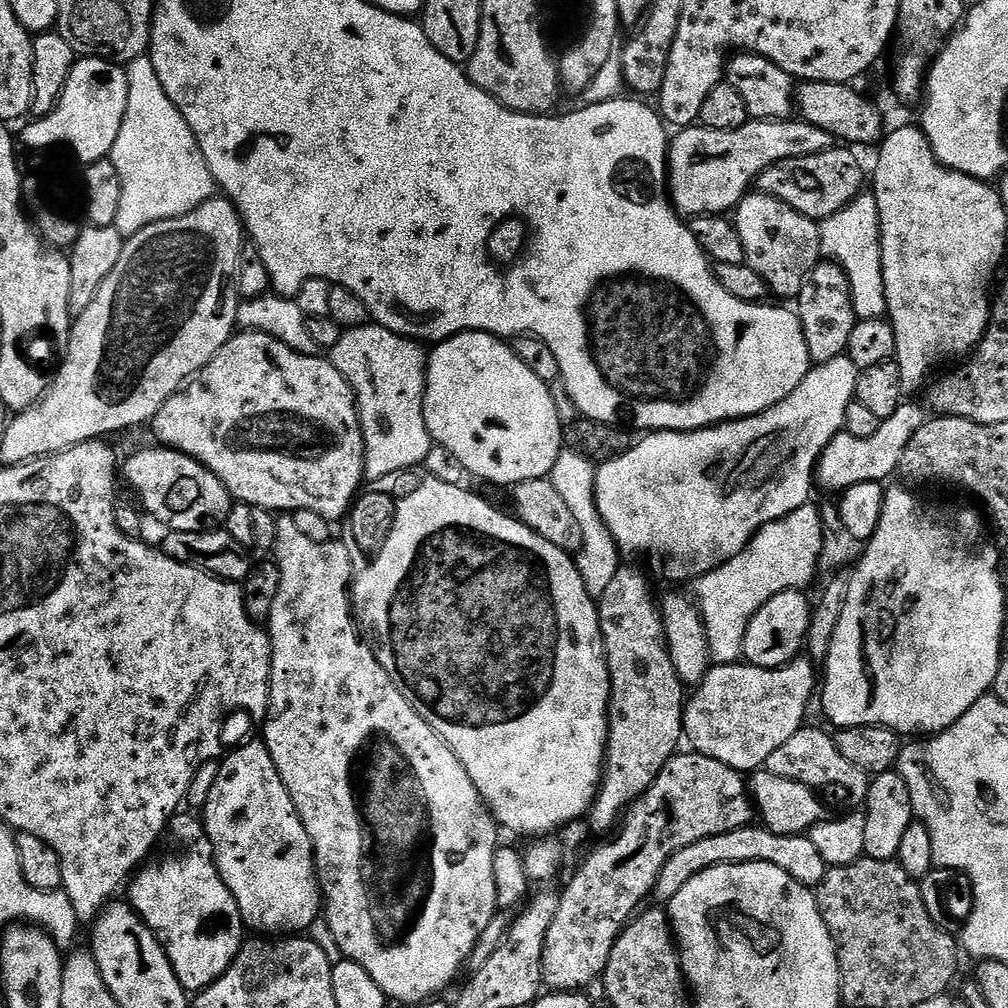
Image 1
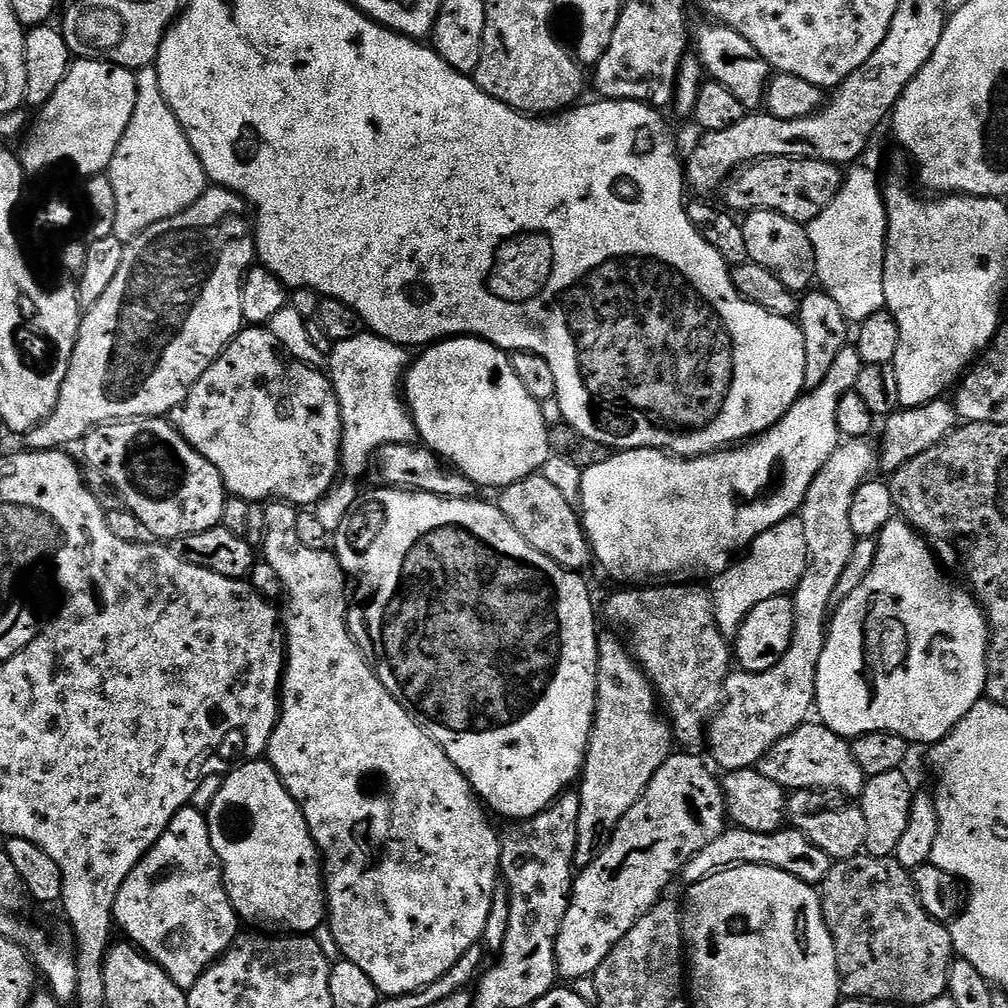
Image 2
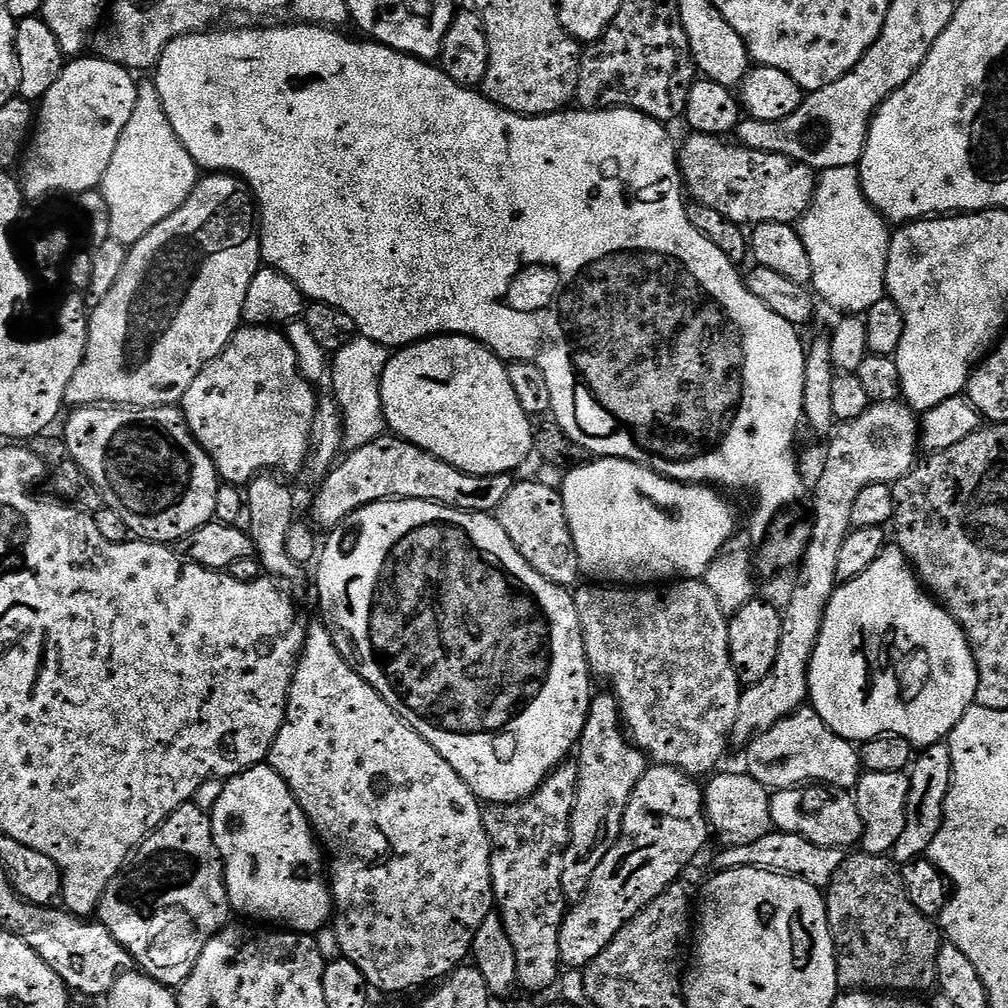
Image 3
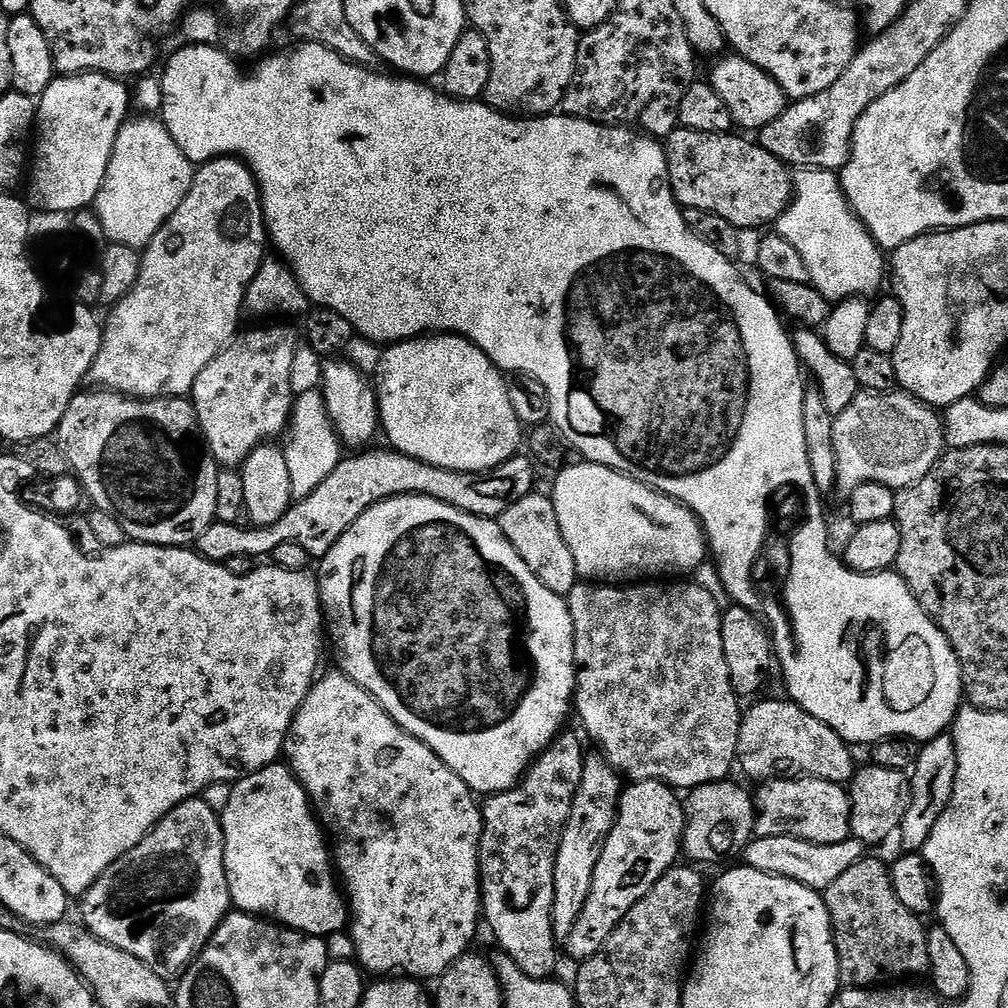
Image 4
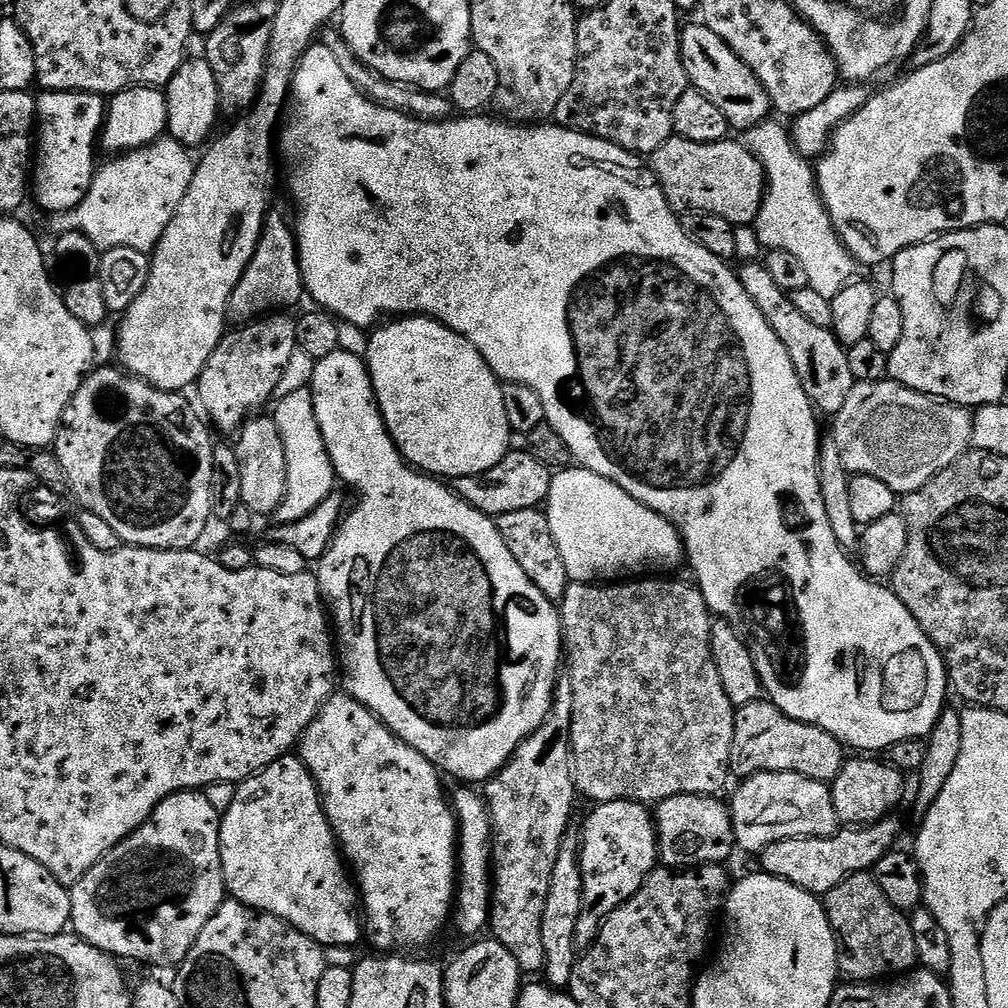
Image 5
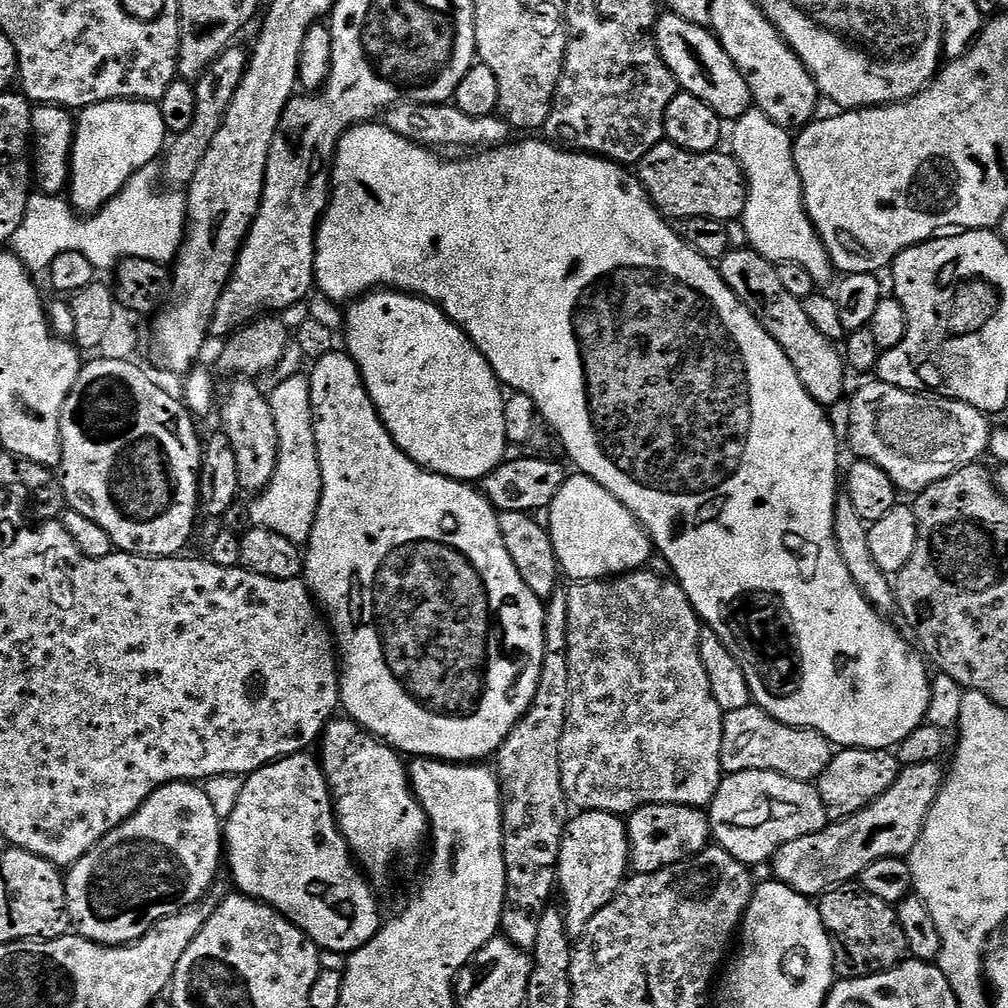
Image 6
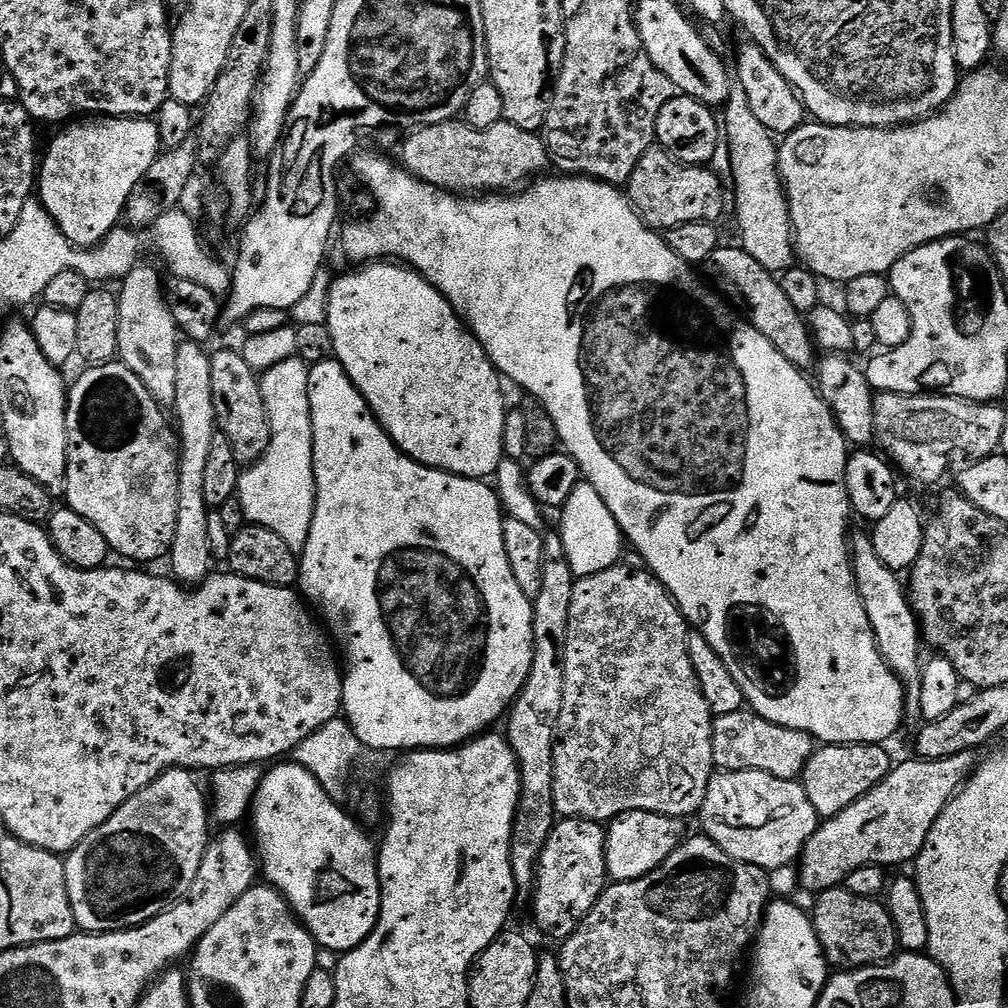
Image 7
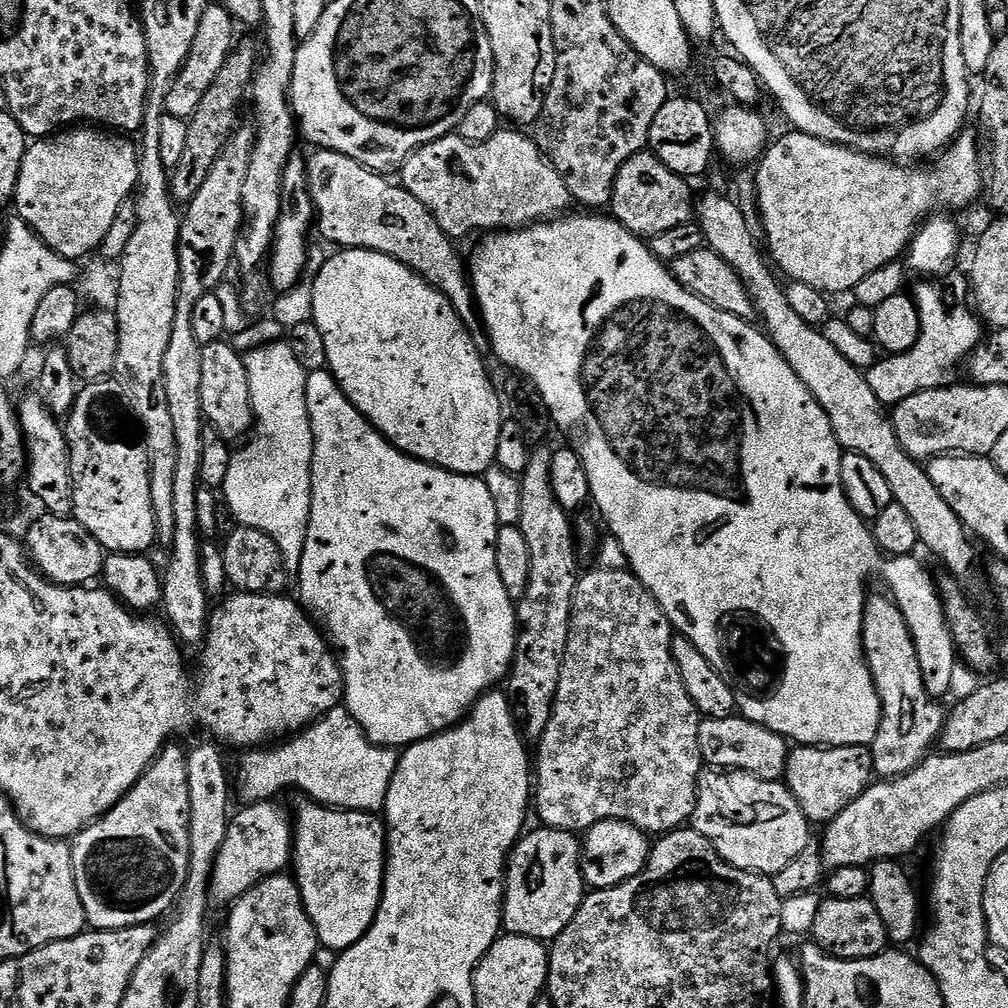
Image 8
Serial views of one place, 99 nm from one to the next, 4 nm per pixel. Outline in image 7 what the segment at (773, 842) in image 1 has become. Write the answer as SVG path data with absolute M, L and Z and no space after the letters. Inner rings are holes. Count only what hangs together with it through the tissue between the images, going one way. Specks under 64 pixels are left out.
M976 752L954 754L954 758L922 760L911 758L905 764L897 763L892 773L874 790L854 802L842 814L829 816L817 827L800 851L800 884L811 894L839 888L854 870L862 866L911 865L922 850L938 814L964 787L969 776L978 767Z

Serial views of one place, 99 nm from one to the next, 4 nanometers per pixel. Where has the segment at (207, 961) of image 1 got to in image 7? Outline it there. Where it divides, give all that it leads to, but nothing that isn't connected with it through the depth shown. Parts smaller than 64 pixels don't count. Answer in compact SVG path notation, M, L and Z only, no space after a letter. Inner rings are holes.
M172 768L170 771L164 772L150 786L146 786L141 792L134 794L134 798L127 800L107 822L95 828L74 851L67 853L64 860L66 890L70 898L70 906L74 910L77 929L91 934L94 932L121 932L127 928L139 928L141 924L145 924L146 921L154 919L158 914L168 911L173 904L179 904L187 897L188 891L194 886L194 878L198 878L198 870L202 866L202 858L206 854L210 839L210 831L208 832L210 804L209 801L204 801L204 792L196 785L196 780L192 776L195 775L186 768Z

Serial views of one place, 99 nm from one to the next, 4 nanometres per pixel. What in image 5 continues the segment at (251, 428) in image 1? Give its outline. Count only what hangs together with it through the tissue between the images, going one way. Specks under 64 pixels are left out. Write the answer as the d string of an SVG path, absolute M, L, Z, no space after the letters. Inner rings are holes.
M268 314L245 323L237 327L240 328L237 332L229 331L224 335L214 354L210 354L198 381L201 404L199 407L214 428L216 423L217 433L235 433L249 415L248 408L263 409L260 407L276 396L278 378L282 378L286 362L290 362L290 358L298 350L296 320L288 316L291 315Z

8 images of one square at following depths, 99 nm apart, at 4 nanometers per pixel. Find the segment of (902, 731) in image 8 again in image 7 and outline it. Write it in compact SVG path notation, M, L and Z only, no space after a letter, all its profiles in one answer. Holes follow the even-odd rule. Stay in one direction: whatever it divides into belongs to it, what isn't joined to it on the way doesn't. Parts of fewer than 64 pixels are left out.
M867 531L851 533L850 559L856 593L860 595L860 601L866 610L866 618L870 622L882 658L905 685L919 685L922 675L922 633L920 622L912 611L912 601L908 599L905 581L894 570L890 570L890 566L886 566L882 558L878 558L872 537Z

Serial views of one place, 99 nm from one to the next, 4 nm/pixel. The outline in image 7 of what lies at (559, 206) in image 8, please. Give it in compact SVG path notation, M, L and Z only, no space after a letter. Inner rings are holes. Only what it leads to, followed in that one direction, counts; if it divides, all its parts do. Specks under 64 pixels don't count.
M459 119L447 120L409 131L403 140L403 167L422 182L443 192L504 194L527 185L550 164L548 150L537 133L527 132L507 122L490 126L490 130L474 130Z

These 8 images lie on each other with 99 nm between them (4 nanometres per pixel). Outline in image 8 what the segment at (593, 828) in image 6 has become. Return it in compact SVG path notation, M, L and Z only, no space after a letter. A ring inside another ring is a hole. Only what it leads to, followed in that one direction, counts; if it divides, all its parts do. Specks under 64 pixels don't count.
M536 826L536 829L525 831L511 849L504 877L504 911L502 928L509 936L525 936L551 942L570 926L574 914L582 906L586 895L584 875L580 869L581 841L571 832L563 832L557 828Z

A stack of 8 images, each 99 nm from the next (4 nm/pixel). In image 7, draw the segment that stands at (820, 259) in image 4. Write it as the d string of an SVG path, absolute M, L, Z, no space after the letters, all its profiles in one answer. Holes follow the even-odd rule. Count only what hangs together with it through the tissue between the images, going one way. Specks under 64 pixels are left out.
M739 86L733 87L728 96L727 104L722 108L722 136L726 141L726 152L732 155L732 184L736 187L736 224L740 227L739 243L758 262L758 266L766 266L766 270L779 274L793 267L797 259L794 241L792 238L792 223L788 198L784 194L784 182L780 179L780 154L777 141L771 132L754 118L750 110L750 102L746 102L746 94Z

